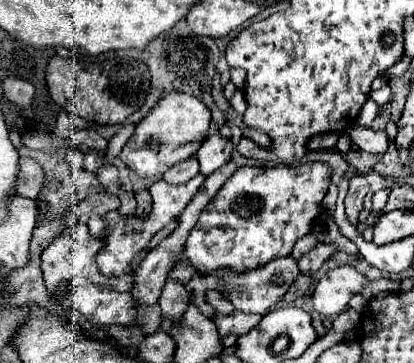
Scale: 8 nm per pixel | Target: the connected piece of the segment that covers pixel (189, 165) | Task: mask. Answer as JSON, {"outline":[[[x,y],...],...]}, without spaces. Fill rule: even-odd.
{"outline":[[[189,158],[187,162],[179,162],[179,166],[173,166],[171,170],[167,170],[163,174],[163,180],[167,180],[169,184],[185,184],[197,174],[199,174],[199,162],[197,158]]]}

